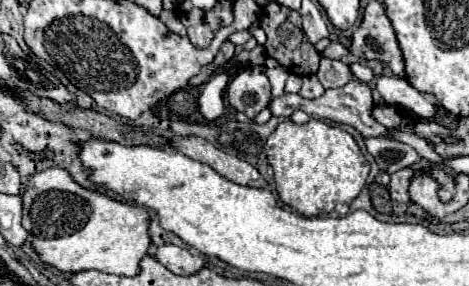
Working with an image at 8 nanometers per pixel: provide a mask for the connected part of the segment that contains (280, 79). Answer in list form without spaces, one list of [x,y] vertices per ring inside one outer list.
[[[277,64],[275,68],[267,70],[267,78],[271,82],[271,93],[272,99],[277,98],[277,96],[283,96],[285,94],[285,82],[287,82],[287,76],[289,76],[289,70],[281,64]]]

